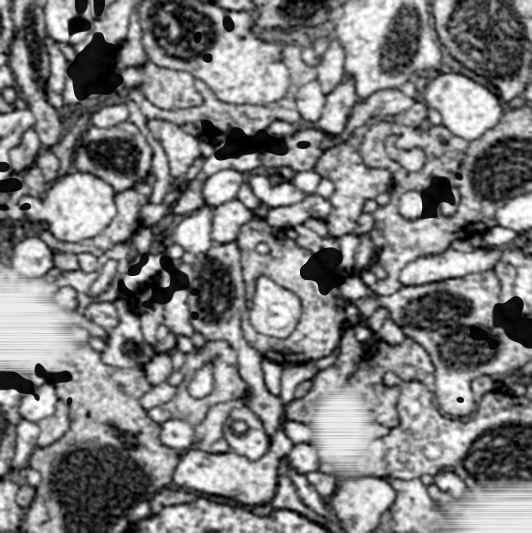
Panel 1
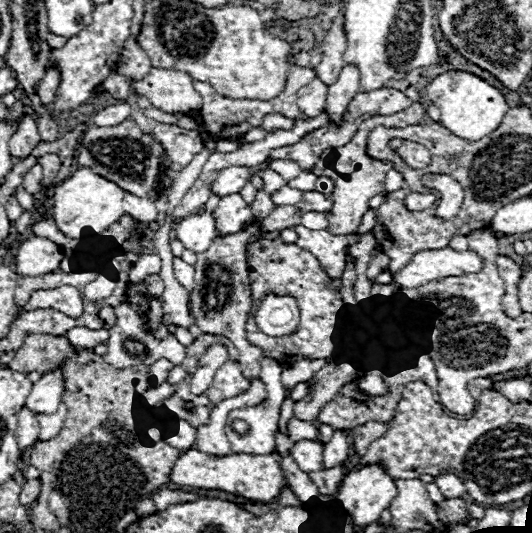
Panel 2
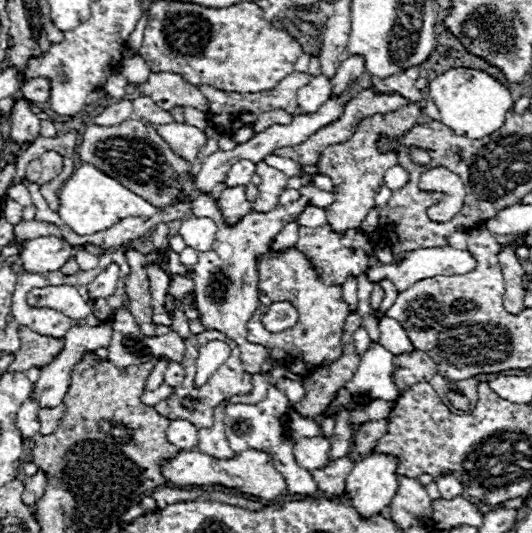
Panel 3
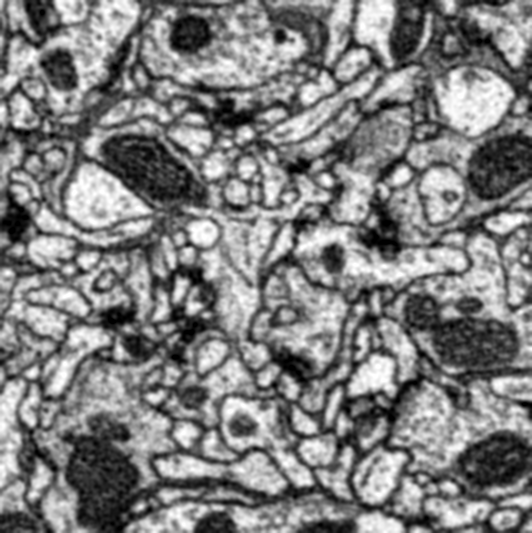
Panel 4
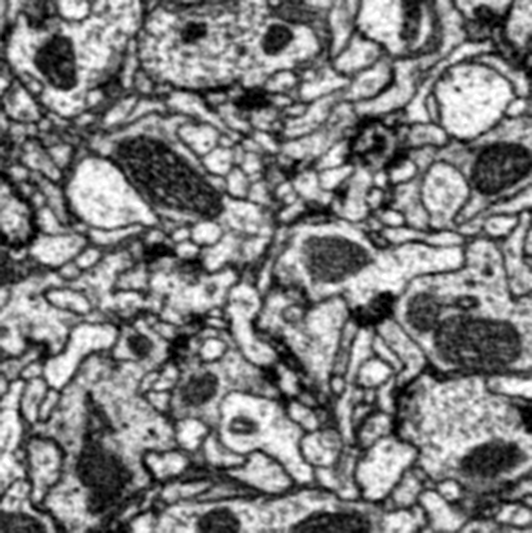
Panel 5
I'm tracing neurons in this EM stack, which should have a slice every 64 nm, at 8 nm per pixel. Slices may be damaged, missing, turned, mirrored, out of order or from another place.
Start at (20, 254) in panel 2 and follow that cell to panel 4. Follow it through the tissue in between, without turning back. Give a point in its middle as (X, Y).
(47, 252)

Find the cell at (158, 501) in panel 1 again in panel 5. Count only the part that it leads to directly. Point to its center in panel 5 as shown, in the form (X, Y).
(173, 492)

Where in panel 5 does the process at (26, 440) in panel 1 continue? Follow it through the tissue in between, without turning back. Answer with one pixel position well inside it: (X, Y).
(36, 390)

